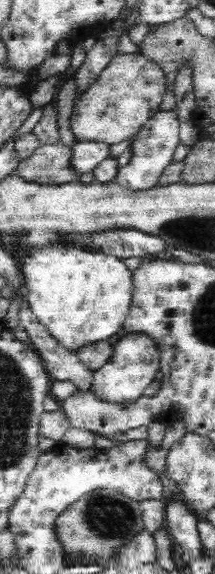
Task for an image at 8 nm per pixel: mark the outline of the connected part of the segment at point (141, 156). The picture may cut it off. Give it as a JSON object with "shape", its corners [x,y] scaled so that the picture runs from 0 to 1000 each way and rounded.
{"shape":[[[814,192],[726,193],[623,237],[600,256],[614,261],[600,284],[553,294],[526,317],[614,334],[716,326],[763,293],[800,284],[805,267],[833,251],[833,213]]]}

